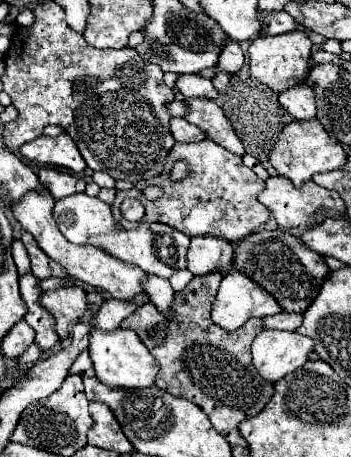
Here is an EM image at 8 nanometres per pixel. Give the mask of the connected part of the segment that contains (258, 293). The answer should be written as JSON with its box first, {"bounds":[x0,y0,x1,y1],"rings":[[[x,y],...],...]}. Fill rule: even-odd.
{"bounds":[213,271,283,331],"rings":[[[239,271],[223,275],[213,303],[213,323],[225,331],[239,329],[251,317],[277,315],[283,309],[265,289]]]}

